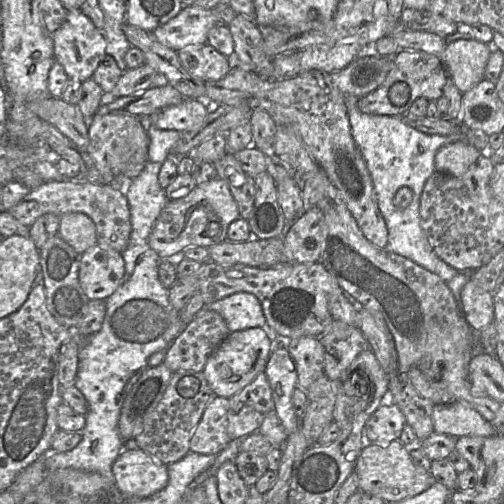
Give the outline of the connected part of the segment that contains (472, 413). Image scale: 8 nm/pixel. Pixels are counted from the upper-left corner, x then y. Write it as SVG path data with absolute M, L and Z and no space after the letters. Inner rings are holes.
M461 401L435 405L432 410L432 420L434 433L454 438L491 437L497 434L489 421L469 404Z

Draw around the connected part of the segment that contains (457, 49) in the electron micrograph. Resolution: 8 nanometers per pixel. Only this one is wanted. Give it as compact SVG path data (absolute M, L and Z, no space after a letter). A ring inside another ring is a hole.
M456 40L448 43L440 56L448 77L462 93L484 79L492 44L477 40Z

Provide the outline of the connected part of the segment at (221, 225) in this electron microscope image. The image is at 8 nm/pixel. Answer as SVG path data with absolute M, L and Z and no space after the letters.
M215 177L196 185L185 197L168 200L155 221L149 236L150 247L161 260L179 262L188 247L209 248L227 240L227 230L231 222L240 217L238 205L226 182Z

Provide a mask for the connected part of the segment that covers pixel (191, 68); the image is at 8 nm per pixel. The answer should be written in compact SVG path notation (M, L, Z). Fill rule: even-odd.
M207 43L183 48L177 54L184 70L201 80L218 81L226 76L233 65L232 59Z

